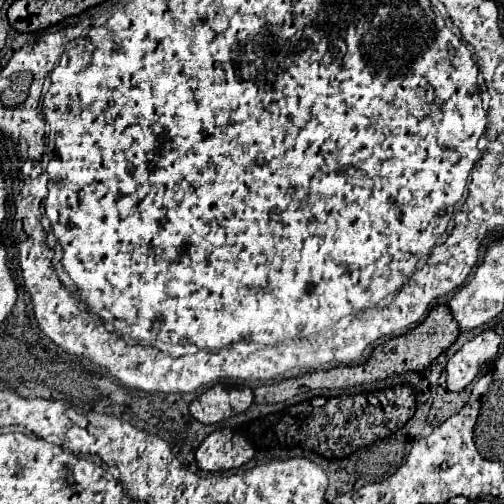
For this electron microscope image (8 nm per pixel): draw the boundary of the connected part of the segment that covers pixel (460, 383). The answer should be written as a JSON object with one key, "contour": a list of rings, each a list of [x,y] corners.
{"contour":[[[484,330],[466,342],[446,364],[446,386],[452,392],[464,390],[480,372],[482,364],[498,352],[500,336],[494,330]]]}

